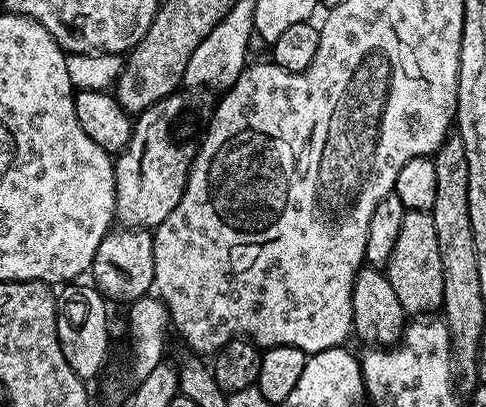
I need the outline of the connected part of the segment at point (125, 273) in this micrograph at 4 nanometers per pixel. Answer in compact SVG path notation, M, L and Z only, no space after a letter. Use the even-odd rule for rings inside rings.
M113 228L98 244L90 271L91 281L105 299L130 304L155 287L153 231L148 228ZM113 298L113 299L112 299Z

